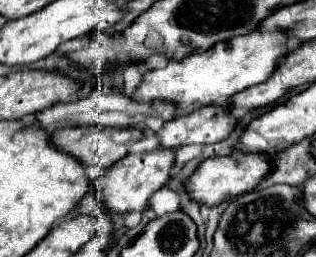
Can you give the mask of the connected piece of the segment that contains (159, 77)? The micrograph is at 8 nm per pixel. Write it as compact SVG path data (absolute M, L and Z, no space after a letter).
M249 32L247 36L237 36L225 42L219 42L217 46L209 48L201 54L189 54L183 60L169 60L165 68L155 68L143 74L141 84L131 94L137 102L153 102L153 100L167 100L175 102L177 116L185 114L193 104L217 104L229 100L233 94L265 82L273 70L277 68L277 62L285 52L289 52L289 42L285 42L285 34L281 32Z

